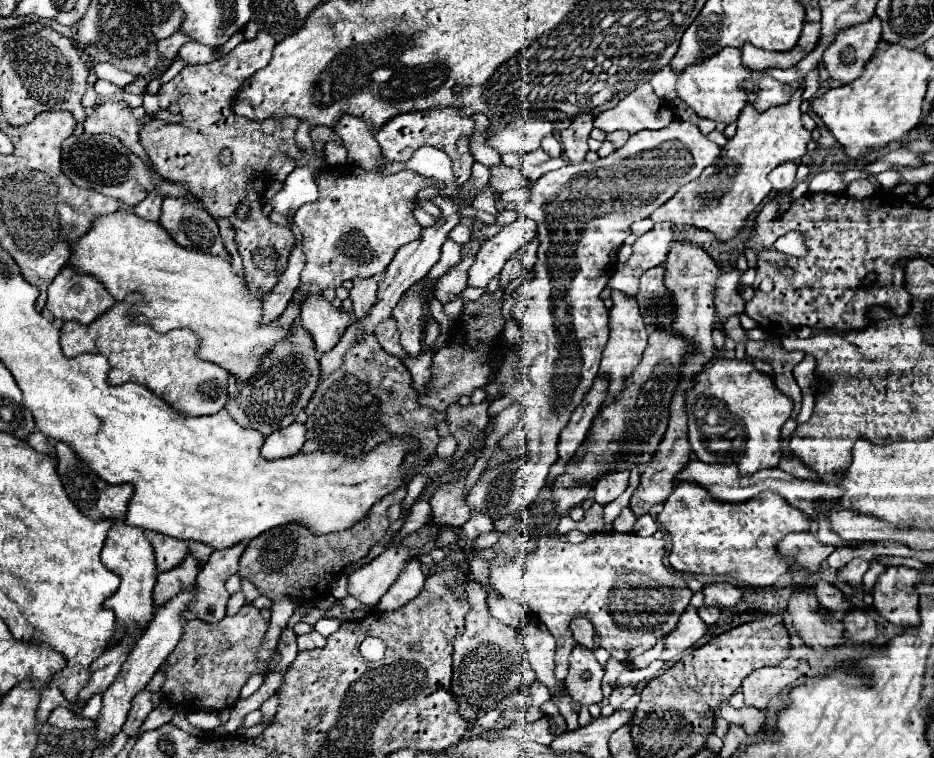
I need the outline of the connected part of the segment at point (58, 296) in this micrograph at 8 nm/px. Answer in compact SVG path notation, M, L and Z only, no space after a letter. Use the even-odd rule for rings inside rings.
M65 266L59 272L59 276L49 284L47 292L49 292L47 310L63 322L77 320L81 324L91 324L93 320L97 320L101 314L105 314L115 304L115 298L105 290L105 286L97 278L93 278L89 274L79 274L71 266Z

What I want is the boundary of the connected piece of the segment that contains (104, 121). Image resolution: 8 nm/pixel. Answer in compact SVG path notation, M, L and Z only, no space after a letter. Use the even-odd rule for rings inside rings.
M123 100L103 102L101 106L95 108L95 112L91 116L87 116L87 120L83 124L85 124L87 134L101 134L101 132L113 134L113 136L121 138L121 142L131 152L135 152L143 160L149 160L139 142L139 120L135 120L127 102L123 102Z

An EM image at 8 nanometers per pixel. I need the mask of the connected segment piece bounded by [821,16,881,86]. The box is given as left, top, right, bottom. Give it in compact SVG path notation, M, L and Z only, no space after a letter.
M875 16L865 24L839 32L833 44L823 54L821 62L827 68L829 78L845 86L857 80L857 76L861 76L863 66L871 60L879 44L881 44L881 20Z

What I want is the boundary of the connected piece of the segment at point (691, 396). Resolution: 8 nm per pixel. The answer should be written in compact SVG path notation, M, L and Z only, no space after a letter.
M717 358L697 376L697 386L687 392L687 416L689 416L689 442L697 460L707 464L737 464L743 476L755 474L763 468L775 468L781 460L779 434L793 410L793 402L777 390L771 376L759 372L749 360Z

